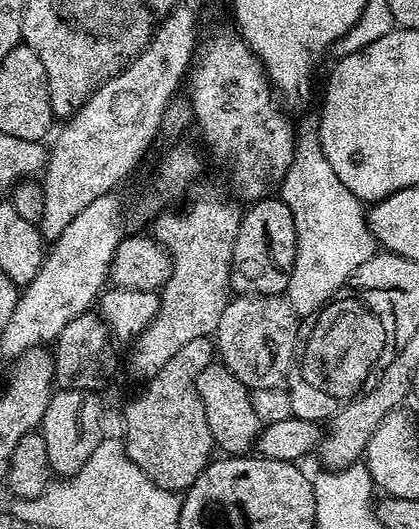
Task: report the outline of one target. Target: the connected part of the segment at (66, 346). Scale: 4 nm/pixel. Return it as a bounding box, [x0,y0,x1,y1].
[54,311,120,392]

